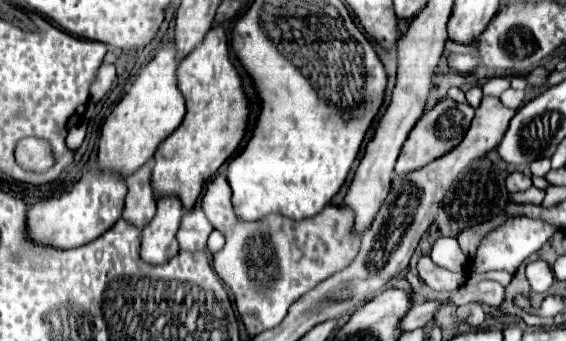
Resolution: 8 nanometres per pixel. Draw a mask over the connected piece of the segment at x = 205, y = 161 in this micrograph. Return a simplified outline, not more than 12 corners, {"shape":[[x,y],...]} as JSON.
{"shape":[[214,26],[180,64],[182,124],[156,198],[190,210],[246,136],[250,100]]}

